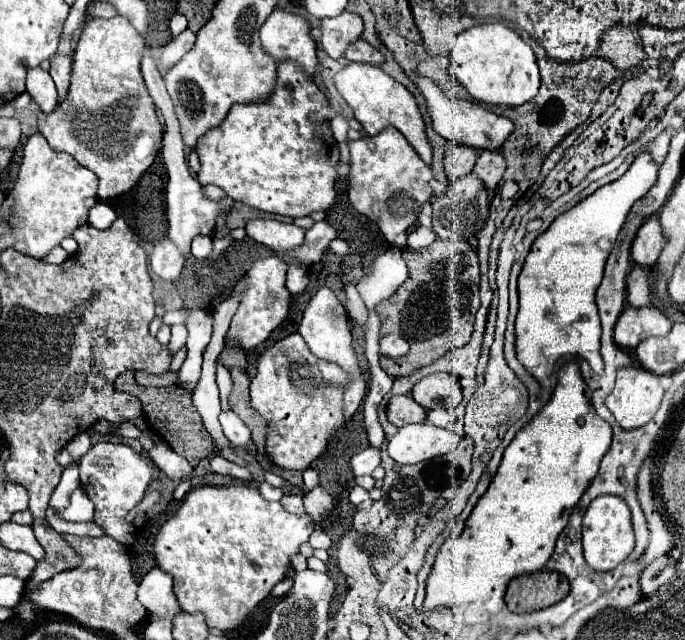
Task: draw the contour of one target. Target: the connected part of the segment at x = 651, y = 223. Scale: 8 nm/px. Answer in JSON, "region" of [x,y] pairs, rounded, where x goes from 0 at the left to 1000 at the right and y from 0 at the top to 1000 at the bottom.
{"region":[[[952,338],[937,350],[923,378],[926,413],[934,419],[952,419],[955,409],[961,406],[966,381],[969,381],[969,366],[964,356],[964,344],[961,338]]]}

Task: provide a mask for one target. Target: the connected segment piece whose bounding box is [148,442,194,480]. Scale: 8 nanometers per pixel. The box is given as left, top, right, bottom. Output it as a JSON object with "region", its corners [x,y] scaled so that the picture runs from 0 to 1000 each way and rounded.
{"region":[[[242,691],[225,694],[225,700],[216,706],[216,713],[219,713],[222,725],[225,725],[234,738],[239,738],[248,750],[266,750],[266,747],[277,744],[280,734],[283,734],[283,731],[277,728],[277,722],[274,722],[272,716],[260,713]]]}

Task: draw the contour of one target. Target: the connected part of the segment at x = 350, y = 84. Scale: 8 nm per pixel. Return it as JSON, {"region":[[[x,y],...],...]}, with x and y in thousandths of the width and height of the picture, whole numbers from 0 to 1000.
{"region":[[[508,97],[496,113],[491,113],[488,131],[491,131],[493,144],[499,147],[499,153],[505,156],[505,163],[514,169],[517,184],[528,194],[534,209],[546,213],[555,203],[561,203],[564,197],[575,197],[593,213],[593,219],[601,225],[601,231],[610,238],[610,244],[625,259],[631,259],[631,231],[628,231],[622,209],[619,209],[616,178],[610,172],[604,150],[584,128],[569,122],[558,106],[552,106],[546,100]]]}

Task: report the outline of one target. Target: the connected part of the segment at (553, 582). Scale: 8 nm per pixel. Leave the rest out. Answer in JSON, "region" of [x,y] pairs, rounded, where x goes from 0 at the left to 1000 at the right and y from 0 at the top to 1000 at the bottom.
{"region":[[[788,891],[750,903],[739,922],[739,947],[750,959],[794,953],[829,931],[829,906],[815,894]]]}

